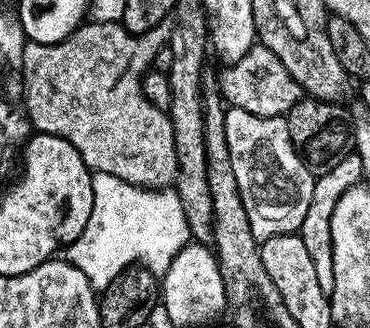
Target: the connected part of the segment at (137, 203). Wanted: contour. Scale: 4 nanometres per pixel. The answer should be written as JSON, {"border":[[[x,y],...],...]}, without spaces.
{"border":[[[95,172],[91,179],[93,181],[92,214],[81,237],[67,246],[67,262],[80,269],[96,291],[105,290],[120,272],[135,265],[144,266],[154,276],[162,277],[171,265],[173,257],[189,243],[192,237],[177,190],[172,187],[167,189],[136,187],[108,173]]]}

